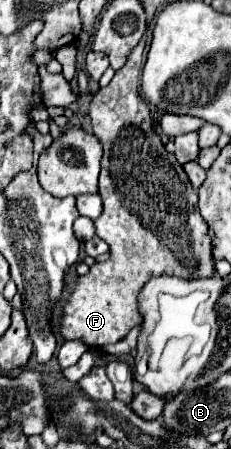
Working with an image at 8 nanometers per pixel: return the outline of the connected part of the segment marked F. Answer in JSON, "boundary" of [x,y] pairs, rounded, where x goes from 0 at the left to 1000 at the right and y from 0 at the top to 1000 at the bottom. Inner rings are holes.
{"boundary":[[[623,87],[580,105],[545,145],[502,158],[485,180],[442,194],[390,225],[390,265],[398,292],[450,323],[442,345],[442,381],[424,403],[424,434],[442,439],[450,470],[407,492],[416,523],[476,546],[476,577],[450,586],[407,586],[390,604],[338,617],[320,648],[303,653],[286,679],[268,684],[260,710],[260,746],[277,755],[346,755],[381,773],[450,773],[468,764],[511,764],[528,751],[554,746],[563,733],[615,719],[597,697],[589,661],[606,639],[632,621],[667,612],[771,612],[788,621],[857,621],[857,617],[918,617],[926,612],[926,581],[918,581],[918,546],[892,492],[857,474],[857,434],[823,412],[814,390],[797,385],[788,367],[762,359],[745,341],[719,336],[693,301],[658,292],[649,243],[632,225],[597,207],[597,176],[615,163],[615,118],[623,118]]]}

